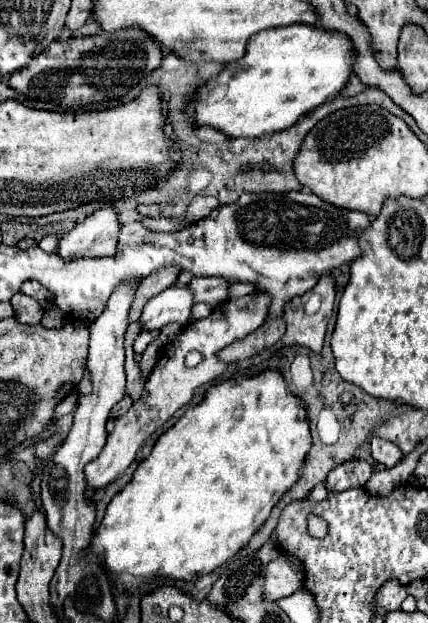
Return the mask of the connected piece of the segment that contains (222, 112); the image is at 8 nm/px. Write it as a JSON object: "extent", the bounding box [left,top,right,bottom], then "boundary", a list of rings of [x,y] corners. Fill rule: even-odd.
{"extent":[192,24,356,138],"boundary":[[[290,24],[264,30],[250,38],[248,52],[244,54],[244,58],[226,64],[218,80],[208,82],[200,88],[198,98],[192,102],[194,122],[198,126],[218,128],[230,138],[260,138],[264,134],[282,132],[286,128],[292,128],[310,110],[322,106],[326,100],[340,94],[340,90],[354,74],[354,64],[356,50],[352,48],[352,40],[348,40],[348,36],[344,36],[342,32],[328,32],[326,28],[310,24]]]}

